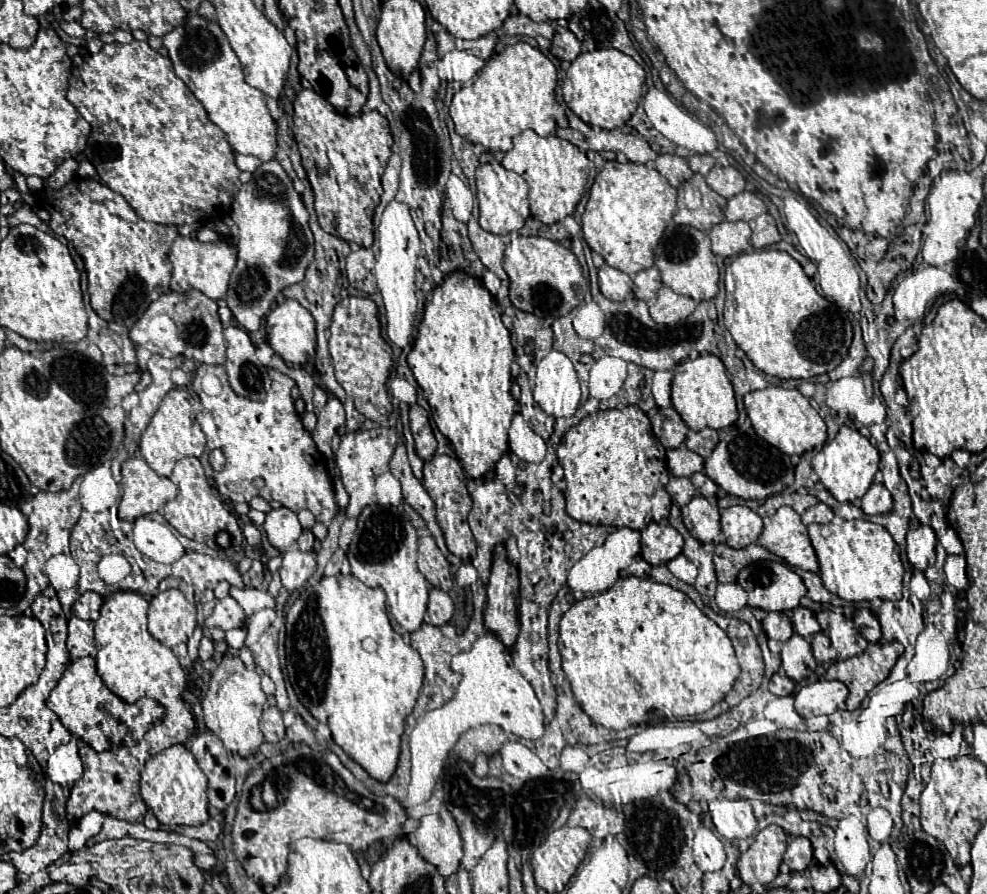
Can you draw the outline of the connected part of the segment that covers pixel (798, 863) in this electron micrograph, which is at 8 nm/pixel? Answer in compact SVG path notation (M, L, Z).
M803 836L799 838L789 838L787 842L787 850L783 856L783 862L791 868L791 870L805 870L813 860L813 850L811 850L811 842Z

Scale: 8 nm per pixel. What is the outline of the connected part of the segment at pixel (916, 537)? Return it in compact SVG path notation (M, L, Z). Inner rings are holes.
M913 526L907 534L907 558L911 566L919 572L925 572L929 566L935 564L935 532L929 526Z

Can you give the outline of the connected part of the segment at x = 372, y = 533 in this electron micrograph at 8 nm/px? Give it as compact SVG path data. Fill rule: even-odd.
M367 506L363 508L361 516L357 518L357 532L347 550L347 558L351 564L351 574L359 578L369 588L383 588L387 594L387 612L391 618L391 626L397 634L411 634L421 628L425 620L425 610L429 602L429 584L425 576L417 568L417 532L407 520L407 516L399 508L383 508L383 506Z

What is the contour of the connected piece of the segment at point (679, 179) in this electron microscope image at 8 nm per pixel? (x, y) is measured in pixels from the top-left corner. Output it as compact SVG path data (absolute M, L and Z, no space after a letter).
M659 154L659 156L655 158L653 166L655 166L655 170L657 170L663 178L667 178L667 182L669 182L673 188L679 188L683 182L687 182L687 180L693 176L687 160L685 160L685 158L679 158L679 156L675 156L675 154Z

